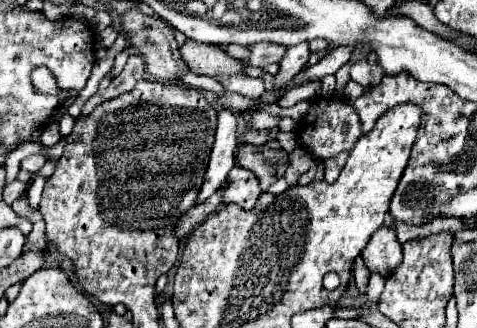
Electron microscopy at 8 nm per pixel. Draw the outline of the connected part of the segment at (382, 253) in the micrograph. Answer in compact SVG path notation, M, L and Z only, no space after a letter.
M382 226L370 238L368 246L362 252L362 258L370 272L380 272L384 278L402 262L402 246L396 240L396 234L390 226Z

